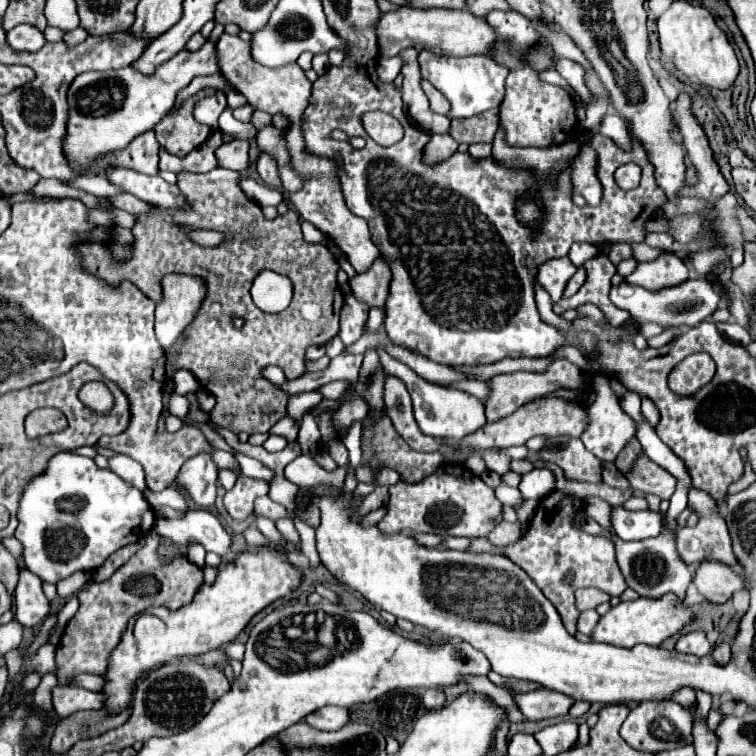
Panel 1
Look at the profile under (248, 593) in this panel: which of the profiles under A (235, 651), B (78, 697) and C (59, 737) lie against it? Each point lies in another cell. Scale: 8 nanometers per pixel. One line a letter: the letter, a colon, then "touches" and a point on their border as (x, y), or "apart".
A: touches (228, 641)
B: touches (105, 697)
C: touches (115, 711)

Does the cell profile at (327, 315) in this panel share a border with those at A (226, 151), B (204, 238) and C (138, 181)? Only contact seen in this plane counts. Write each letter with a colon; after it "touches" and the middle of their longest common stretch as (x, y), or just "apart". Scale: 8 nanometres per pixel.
A: touches (229, 169)
B: touches (206, 230)
C: touches (175, 209)

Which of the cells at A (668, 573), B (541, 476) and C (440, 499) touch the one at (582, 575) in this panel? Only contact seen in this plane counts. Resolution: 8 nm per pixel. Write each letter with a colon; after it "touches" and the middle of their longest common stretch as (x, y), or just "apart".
A: touches (614, 548)
B: touches (546, 495)
C: touches (478, 536)

